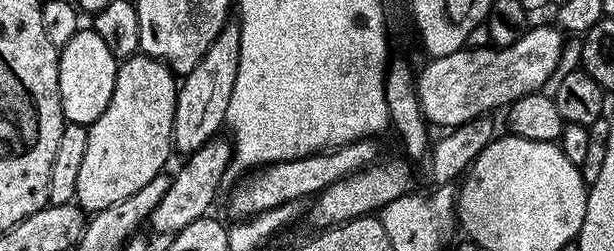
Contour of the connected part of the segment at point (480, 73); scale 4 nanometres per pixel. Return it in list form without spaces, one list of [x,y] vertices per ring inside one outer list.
[[[550,24],[551,26],[537,25],[527,29],[526,34],[511,45],[484,49],[463,47],[452,55],[427,60],[428,63],[423,67],[422,73],[420,69],[416,77],[419,106],[425,120],[434,127],[435,125],[446,125],[442,127],[463,125],[477,117],[493,114],[493,109],[505,110],[516,99],[520,99],[524,95],[545,90],[551,84],[555,74],[559,72],[558,64],[562,61],[564,33],[553,24]]]

